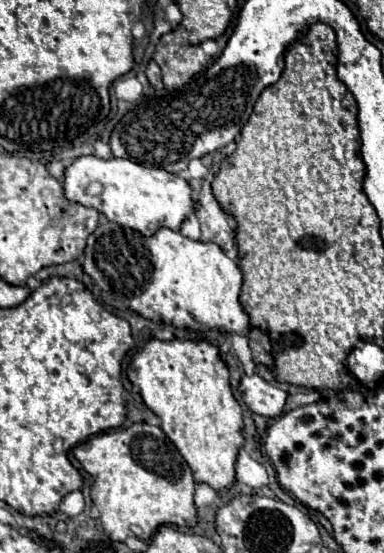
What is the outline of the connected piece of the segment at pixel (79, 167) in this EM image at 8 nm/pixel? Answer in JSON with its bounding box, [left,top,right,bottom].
[63,155,193,237]

